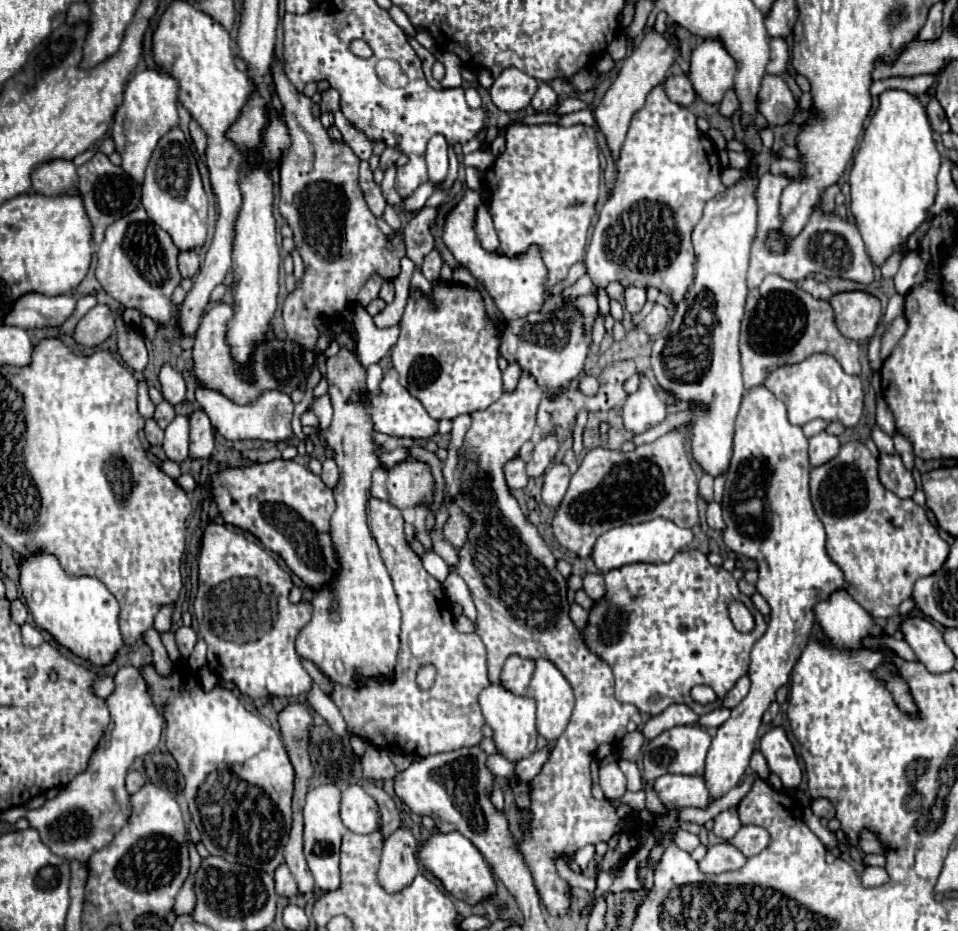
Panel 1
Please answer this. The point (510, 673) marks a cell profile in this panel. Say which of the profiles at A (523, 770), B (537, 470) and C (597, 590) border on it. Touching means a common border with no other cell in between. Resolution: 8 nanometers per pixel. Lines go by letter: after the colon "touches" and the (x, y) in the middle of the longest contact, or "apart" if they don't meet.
A: apart
B: apart
C: apart

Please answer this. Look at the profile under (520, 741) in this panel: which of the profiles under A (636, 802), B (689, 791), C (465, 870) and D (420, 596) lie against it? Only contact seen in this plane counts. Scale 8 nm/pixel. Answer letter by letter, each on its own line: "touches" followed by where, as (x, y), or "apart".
A: apart
B: apart
C: apart
D: touches (479, 702)

